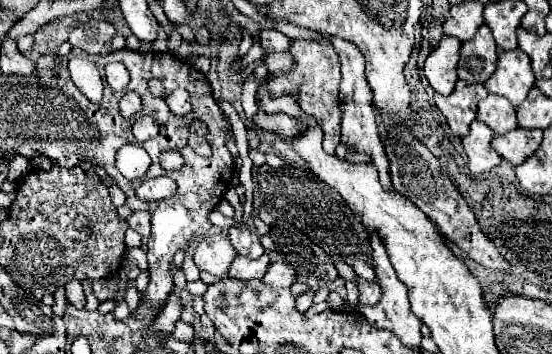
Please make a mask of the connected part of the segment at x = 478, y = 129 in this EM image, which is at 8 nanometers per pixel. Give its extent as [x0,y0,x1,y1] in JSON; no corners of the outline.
[461,121,501,175]

